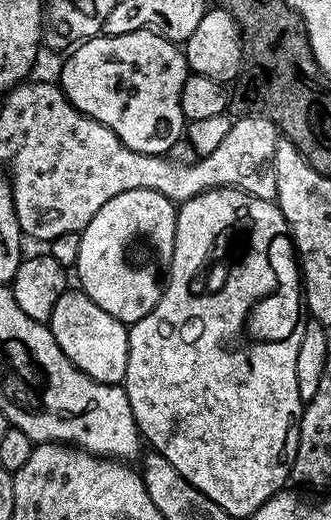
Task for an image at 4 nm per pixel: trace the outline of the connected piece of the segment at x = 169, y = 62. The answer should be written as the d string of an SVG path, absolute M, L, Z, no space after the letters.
M137 29L131 33L125 33L124 35L112 35L111 37L99 35L92 37L89 41L83 41L73 46L73 48L69 50L68 56L70 56L70 58L63 63L62 78L60 78L60 84L63 91L66 92L66 97L81 113L88 115L92 119L96 119L100 123L104 123L104 127L108 127L112 130L129 149L147 153L148 155L166 155L169 148L172 147L177 140L184 137L184 126L187 124L187 120L186 116L182 114L181 91L188 76L188 66L185 52L183 52L175 42L164 39L159 33L153 33L151 29Z

